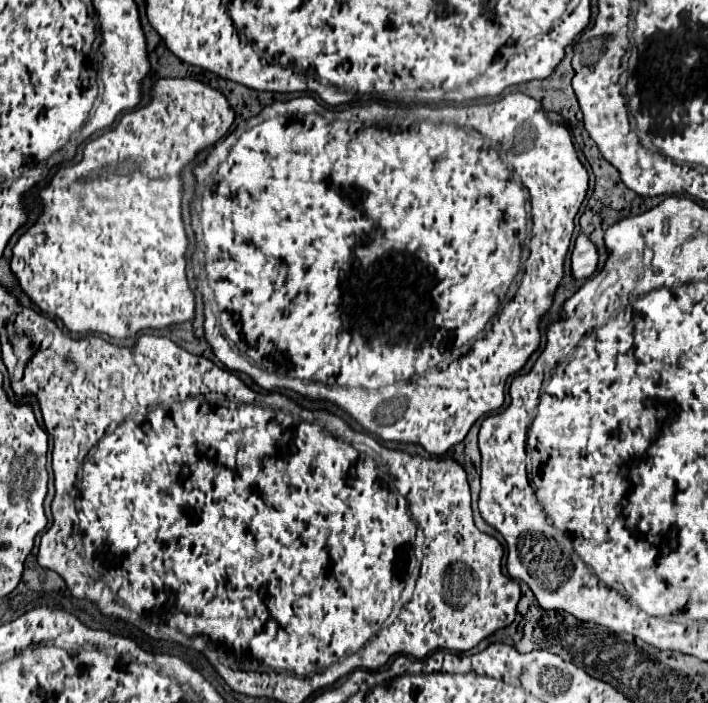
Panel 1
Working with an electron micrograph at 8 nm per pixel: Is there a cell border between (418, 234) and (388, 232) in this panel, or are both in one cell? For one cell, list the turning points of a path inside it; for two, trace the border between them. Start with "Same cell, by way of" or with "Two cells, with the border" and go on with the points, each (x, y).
Same cell, by way of (406, 230)

